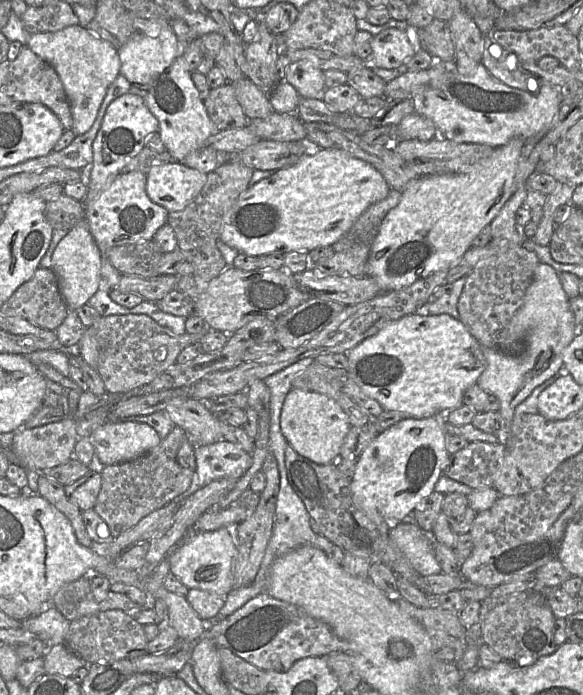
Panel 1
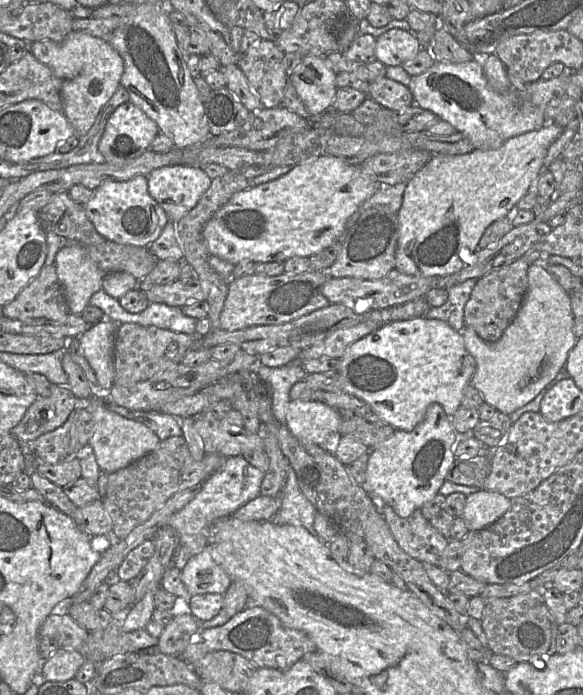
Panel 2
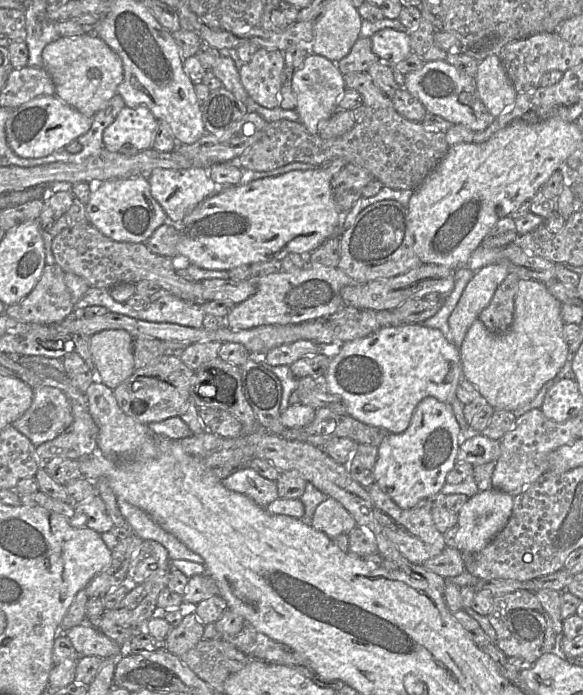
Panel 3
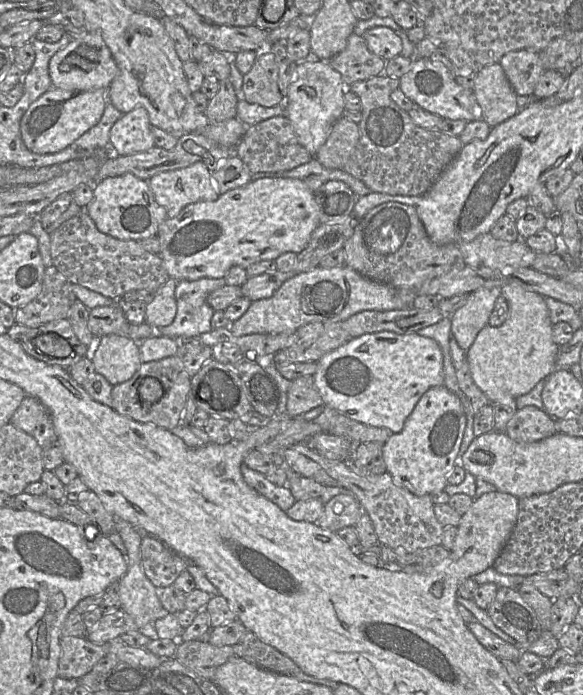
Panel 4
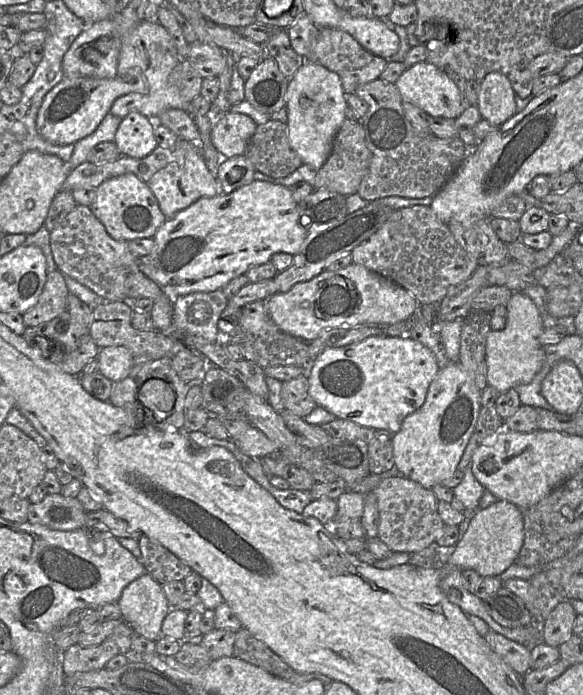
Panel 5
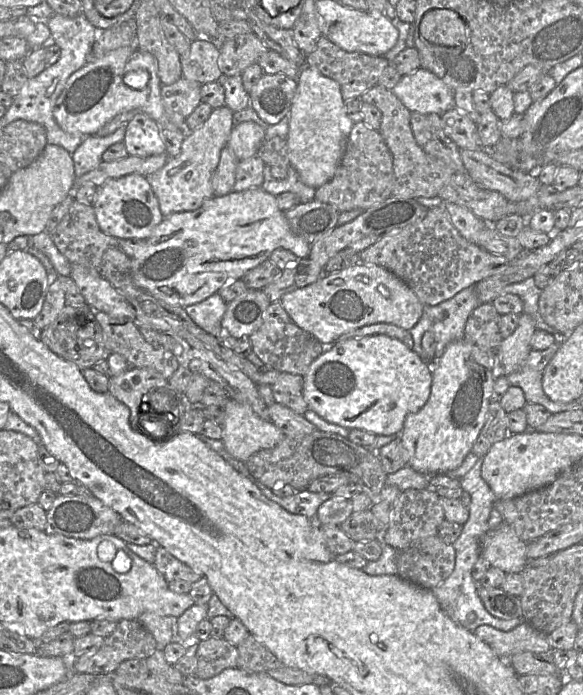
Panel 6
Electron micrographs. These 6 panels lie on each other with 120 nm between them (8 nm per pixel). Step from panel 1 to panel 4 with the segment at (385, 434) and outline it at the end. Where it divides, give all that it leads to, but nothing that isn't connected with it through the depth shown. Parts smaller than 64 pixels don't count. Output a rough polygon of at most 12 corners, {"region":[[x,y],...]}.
{"region":[[444,385],[426,391],[383,444],[393,481],[441,492],[466,415]]}

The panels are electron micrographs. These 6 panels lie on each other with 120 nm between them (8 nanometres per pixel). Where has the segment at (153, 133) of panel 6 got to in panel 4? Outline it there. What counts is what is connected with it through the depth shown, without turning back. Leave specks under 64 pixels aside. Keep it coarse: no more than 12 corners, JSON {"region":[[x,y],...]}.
{"region":[[146,109],[123,114],[109,137],[114,155],[153,148]]}

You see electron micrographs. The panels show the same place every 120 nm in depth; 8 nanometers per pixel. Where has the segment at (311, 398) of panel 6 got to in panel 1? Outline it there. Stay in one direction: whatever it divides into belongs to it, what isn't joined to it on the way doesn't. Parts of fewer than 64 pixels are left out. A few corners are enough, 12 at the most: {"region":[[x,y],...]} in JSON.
{"region":[[448,314],[403,316],[347,353],[386,411],[463,405],[486,368]]}

